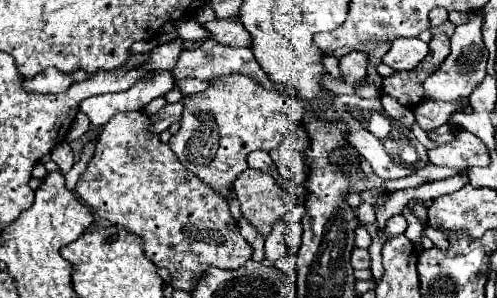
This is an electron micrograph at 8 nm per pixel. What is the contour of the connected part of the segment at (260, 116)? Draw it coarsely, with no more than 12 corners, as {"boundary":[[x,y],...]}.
{"boundary":[[240,73],[188,95],[168,145],[226,203],[300,119]]}

